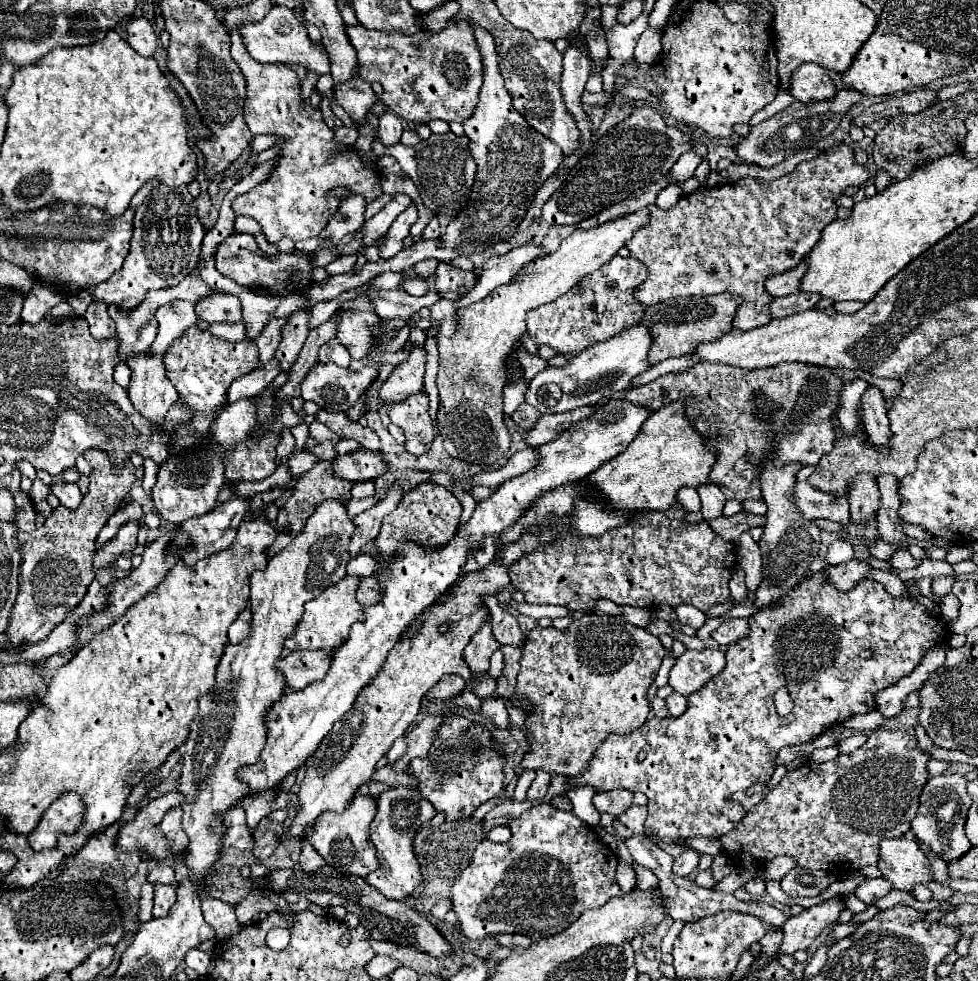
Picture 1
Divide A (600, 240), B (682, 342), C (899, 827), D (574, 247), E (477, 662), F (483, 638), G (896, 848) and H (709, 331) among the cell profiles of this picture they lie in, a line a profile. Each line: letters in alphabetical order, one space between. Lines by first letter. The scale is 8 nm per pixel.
A D
B H
C
E F
G

